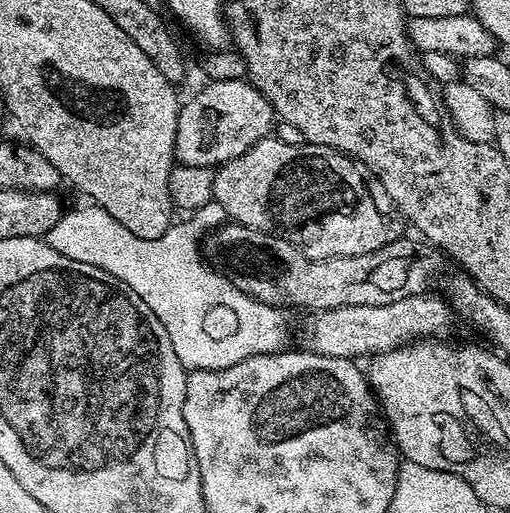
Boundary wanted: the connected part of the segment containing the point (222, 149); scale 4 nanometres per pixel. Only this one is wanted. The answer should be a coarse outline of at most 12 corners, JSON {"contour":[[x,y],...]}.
{"contour":[[211,80],[181,106],[177,164],[209,169],[271,136],[249,80]]}

